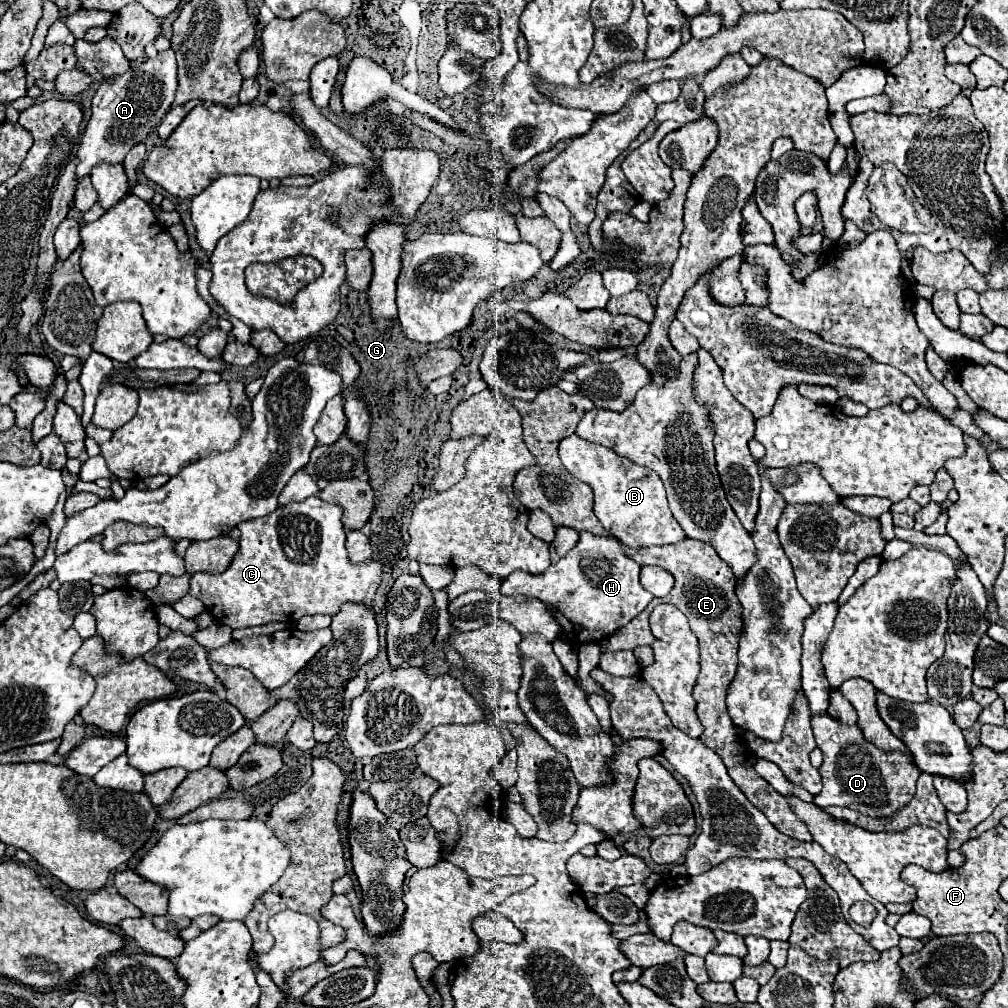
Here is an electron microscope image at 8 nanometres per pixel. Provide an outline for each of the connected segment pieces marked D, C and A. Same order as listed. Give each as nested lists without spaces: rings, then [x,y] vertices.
[[[826,714],[812,718],[812,730],[816,744],[824,754],[820,766],[824,788],[814,796],[816,806],[846,806],[864,816],[888,818],[914,798],[920,770],[908,760],[908,756],[900,756],[900,752],[880,752],[874,744],[864,740],[856,724],[836,724],[836,720],[830,720]]]
[[[310,496],[304,502],[278,506],[272,514],[264,518],[240,522],[240,548],[234,554],[230,566],[218,576],[200,572],[190,574],[190,594],[202,600],[202,604],[218,624],[226,624],[230,628],[262,626],[268,622],[296,622],[302,616],[314,614],[334,616],[346,602],[370,604],[368,590],[370,586],[380,586],[382,564],[376,560],[366,560],[360,564],[350,562],[346,550],[346,534],[340,516],[340,506],[322,502],[318,496]]]
[[[168,48],[158,52],[156,58],[148,58],[136,68],[130,68],[126,74],[116,76],[112,82],[100,84],[92,100],[92,118],[80,140],[76,180],[90,176],[90,170],[102,162],[120,164],[134,144],[146,140],[146,136],[162,122],[174,100],[178,86],[176,70],[178,64],[174,50]]]

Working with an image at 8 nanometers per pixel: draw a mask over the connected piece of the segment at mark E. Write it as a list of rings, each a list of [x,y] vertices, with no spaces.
[[[684,538],[684,540],[680,540],[676,544],[668,544],[668,546],[650,546],[650,548],[622,546],[622,548],[638,564],[662,566],[664,570],[668,570],[674,576],[676,582],[668,596],[664,596],[660,600],[652,600],[648,604],[648,608],[640,616],[636,616],[636,620],[630,620],[624,628],[620,628],[620,632],[614,632],[606,640],[602,640],[600,650],[602,652],[620,652],[620,650],[634,650],[636,646],[642,646],[642,644],[650,646],[654,642],[654,636],[652,636],[650,624],[648,624],[648,616],[650,616],[652,608],[666,600],[668,604],[682,610],[690,622],[690,630],[698,638],[698,646],[700,646],[700,674],[698,674],[698,680],[696,680],[694,692],[692,692],[694,700],[698,702],[696,714],[704,726],[704,734],[700,736],[700,740],[704,744],[708,744],[708,748],[712,748],[724,760],[734,784],[744,792],[744,796],[758,810],[762,810],[762,814],[768,816],[768,820],[782,834],[796,838],[796,840],[810,842],[812,836],[810,836],[806,824],[802,824],[802,820],[798,820],[798,816],[792,814],[784,796],[778,794],[764,778],[760,778],[754,772],[752,766],[756,762],[756,754],[752,754],[752,750],[748,746],[744,746],[744,742],[734,734],[734,724],[726,712],[724,698],[726,698],[726,688],[736,674],[736,666],[738,666],[736,652],[738,652],[738,638],[740,638],[740,630],[742,630],[742,608],[734,594],[736,576],[734,576],[732,568],[728,564],[724,564],[724,560],[720,560],[716,550],[708,542],[700,542],[694,538]]]

